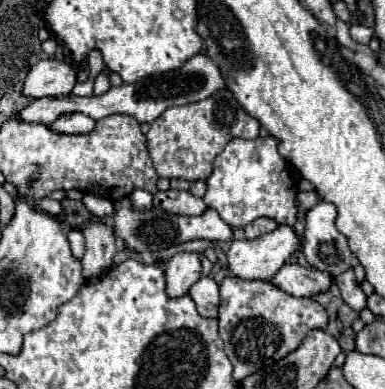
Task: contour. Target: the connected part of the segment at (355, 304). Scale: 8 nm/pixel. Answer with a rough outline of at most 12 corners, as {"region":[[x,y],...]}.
{"region":[[348,268],[336,286],[354,310],[366,308],[366,294]]}

